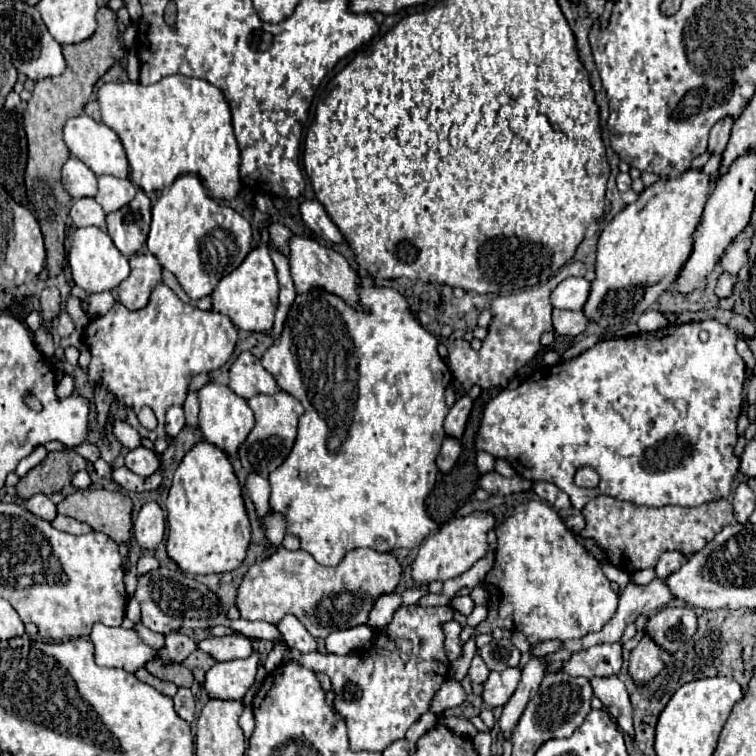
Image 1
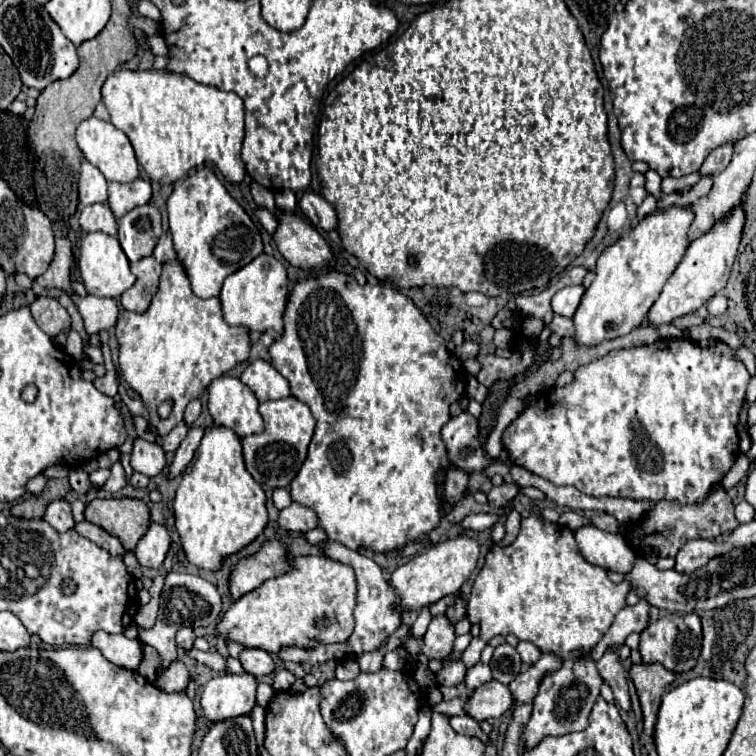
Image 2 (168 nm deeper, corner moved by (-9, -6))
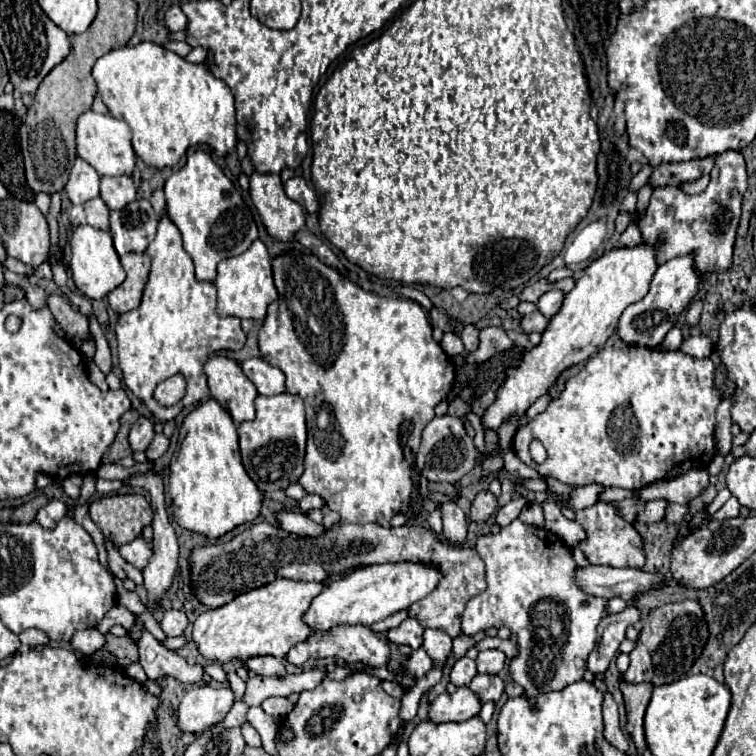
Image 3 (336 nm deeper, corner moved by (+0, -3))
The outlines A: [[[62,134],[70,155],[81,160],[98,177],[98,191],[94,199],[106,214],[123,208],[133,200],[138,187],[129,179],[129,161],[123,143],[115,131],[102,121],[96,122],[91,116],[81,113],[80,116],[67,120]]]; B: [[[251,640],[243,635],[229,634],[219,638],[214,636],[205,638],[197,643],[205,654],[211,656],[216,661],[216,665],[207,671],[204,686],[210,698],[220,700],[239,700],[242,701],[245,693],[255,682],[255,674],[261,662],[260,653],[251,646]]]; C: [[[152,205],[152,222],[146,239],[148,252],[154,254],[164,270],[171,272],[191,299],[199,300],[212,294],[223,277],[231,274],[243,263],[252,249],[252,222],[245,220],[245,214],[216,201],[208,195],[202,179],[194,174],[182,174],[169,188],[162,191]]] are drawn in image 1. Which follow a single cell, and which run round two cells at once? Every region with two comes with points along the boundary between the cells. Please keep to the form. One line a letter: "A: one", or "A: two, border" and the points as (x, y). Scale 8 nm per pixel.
A: two, border (97, 176), (107, 174), (128, 179)
B: two, border (254, 651), (246, 657), (216, 662)
C: one

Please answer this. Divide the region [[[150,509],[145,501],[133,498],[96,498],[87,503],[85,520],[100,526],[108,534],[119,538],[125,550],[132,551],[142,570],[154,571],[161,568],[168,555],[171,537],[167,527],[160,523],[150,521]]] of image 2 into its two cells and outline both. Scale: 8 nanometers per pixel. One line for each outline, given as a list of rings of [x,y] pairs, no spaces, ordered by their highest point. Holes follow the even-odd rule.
[[[94,497],[86,505],[85,520],[119,538],[125,550],[134,551],[151,523],[150,511],[141,499]]]
[[[151,522],[146,534],[142,536],[133,551],[142,570],[160,569],[168,555],[170,542],[171,537],[167,527],[163,523]]]

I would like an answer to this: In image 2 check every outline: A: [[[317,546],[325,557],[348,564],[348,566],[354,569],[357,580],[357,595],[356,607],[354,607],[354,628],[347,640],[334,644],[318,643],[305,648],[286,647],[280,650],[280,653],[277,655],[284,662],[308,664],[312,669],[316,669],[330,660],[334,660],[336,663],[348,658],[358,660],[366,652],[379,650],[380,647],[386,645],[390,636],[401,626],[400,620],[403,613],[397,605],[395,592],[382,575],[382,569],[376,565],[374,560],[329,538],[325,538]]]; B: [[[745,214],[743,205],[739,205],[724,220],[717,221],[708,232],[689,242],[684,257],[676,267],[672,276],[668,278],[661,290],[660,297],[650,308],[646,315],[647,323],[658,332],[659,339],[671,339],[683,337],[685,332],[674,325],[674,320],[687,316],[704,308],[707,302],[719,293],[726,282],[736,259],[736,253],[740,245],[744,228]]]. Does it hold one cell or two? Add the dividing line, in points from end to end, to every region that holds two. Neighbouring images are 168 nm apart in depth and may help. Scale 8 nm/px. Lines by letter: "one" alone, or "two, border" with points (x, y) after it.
A: one
B: one

